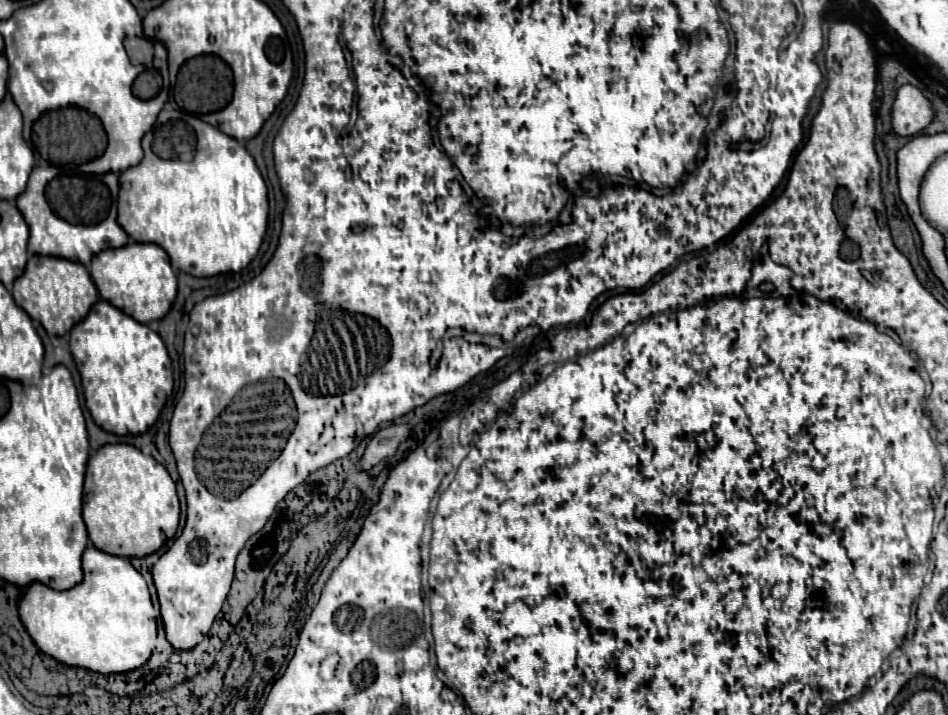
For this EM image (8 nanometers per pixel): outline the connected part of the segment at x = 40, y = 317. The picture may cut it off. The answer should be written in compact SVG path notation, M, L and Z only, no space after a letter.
M33 255L27 261L25 273L15 279L13 299L21 309L27 311L31 319L39 321L49 335L65 335L89 313L99 295L95 283L81 263L71 263L59 257Z

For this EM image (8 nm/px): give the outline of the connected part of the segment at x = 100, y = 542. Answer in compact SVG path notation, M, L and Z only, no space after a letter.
M103 445L87 465L85 489L83 489L83 521L89 531L93 545L109 555L117 557L147 557L157 553L169 539L175 537L179 527L179 497L175 491L175 481L167 469L153 457L143 455L131 445Z

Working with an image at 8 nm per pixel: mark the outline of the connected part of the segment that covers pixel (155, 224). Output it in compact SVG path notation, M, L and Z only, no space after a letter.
M163 109L157 123L153 125L153 129L143 137L143 151L145 151L145 159L135 165L129 167L127 171L123 171L119 175L119 201L117 201L117 211L119 211L119 225L127 231L127 235L139 243L155 243L159 247L163 247L171 259L171 265L179 271L185 271L189 275L195 277L213 277L213 275L223 275L223 273L237 273L241 269L245 269L253 257L257 255L265 231L267 231L267 213L269 213L269 203L267 203L267 185L253 161L253 157L247 153L245 145L239 143L237 139L231 139L229 135L223 135L219 129L215 129L213 125L197 119L195 115L189 115L185 111L175 111L175 109Z

